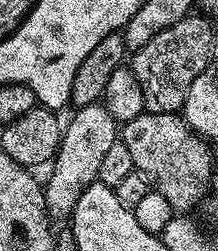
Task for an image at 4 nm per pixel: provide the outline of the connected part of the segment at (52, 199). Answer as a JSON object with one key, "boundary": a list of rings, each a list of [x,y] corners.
{"boundary":[[[106,105],[79,106],[73,112],[75,114],[71,116],[70,123],[65,123],[62,143],[58,145],[58,153],[54,156],[54,171],[51,172],[50,179],[45,179],[44,182],[46,213],[54,220],[69,219],[73,215],[82,193],[98,181],[104,155],[120,138],[120,123],[112,117]]]}

